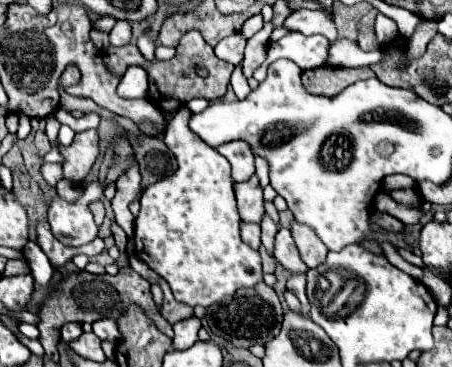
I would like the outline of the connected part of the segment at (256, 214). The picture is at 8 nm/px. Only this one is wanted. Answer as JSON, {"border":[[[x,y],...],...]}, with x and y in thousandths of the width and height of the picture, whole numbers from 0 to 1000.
{"border":[[[560,474],[542,496],[520,496],[520,540],[524,540],[524,572],[533,599],[542,605],[577,605],[582,594],[582,512],[573,507],[573,485]]]}

